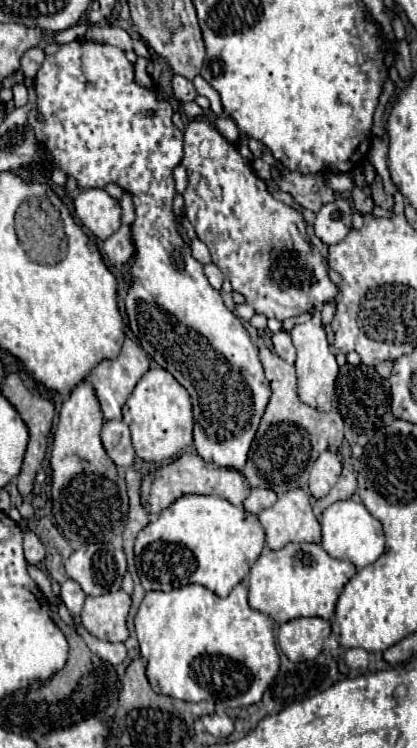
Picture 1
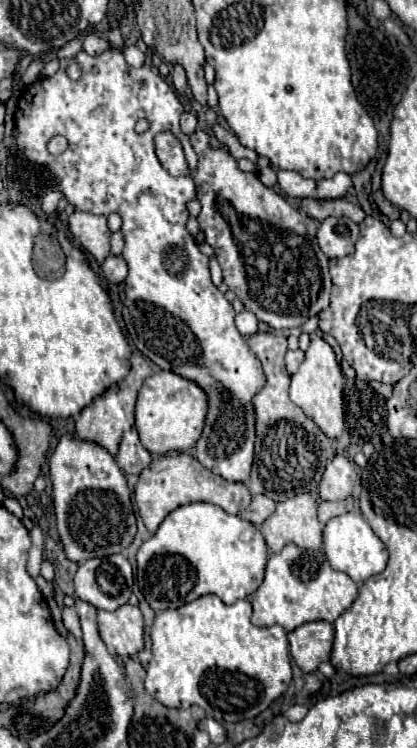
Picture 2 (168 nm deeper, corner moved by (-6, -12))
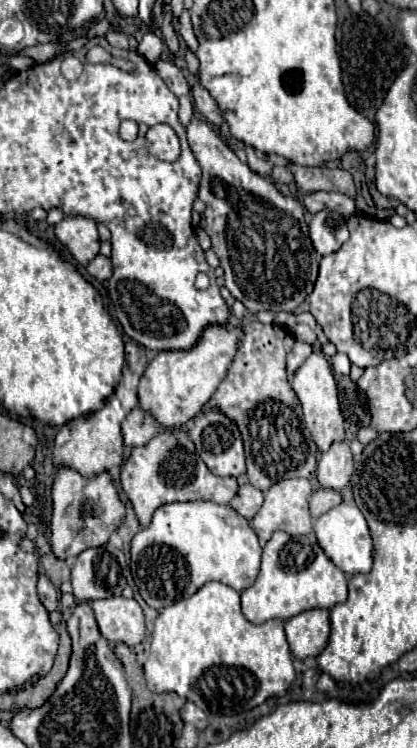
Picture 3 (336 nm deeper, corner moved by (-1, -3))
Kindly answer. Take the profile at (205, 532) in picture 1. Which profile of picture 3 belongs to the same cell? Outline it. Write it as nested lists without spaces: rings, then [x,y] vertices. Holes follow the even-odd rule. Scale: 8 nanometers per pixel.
[[[176,501],[158,507],[150,527],[132,537],[130,571],[142,599],[160,611],[208,581],[220,581],[236,591],[248,589],[258,575],[260,555],[262,547],[250,521],[232,507],[212,501]]]

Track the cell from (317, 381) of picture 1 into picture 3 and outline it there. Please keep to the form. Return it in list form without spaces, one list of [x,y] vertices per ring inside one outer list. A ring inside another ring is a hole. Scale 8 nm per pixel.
[[[320,349],[312,351],[312,355],[304,361],[304,365],[290,379],[290,385],[292,385],[294,393],[298,395],[298,399],[302,403],[306,427],[314,435],[314,441],[316,441],[318,449],[328,451],[328,447],[332,443],[344,441],[344,417],[342,417],[342,411],[340,411],[334,371],[330,367],[330,361],[324,357],[324,353]]]

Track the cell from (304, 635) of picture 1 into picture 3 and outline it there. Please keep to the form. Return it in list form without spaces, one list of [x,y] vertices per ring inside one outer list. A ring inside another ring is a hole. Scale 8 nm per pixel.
[[[310,609],[300,615],[294,615],[284,623],[290,651],[298,659],[310,655],[320,655],[328,643],[330,635],[330,611],[328,609]]]

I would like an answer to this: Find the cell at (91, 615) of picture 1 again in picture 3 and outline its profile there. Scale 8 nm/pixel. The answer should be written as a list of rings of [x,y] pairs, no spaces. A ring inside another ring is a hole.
[[[110,597],[110,599],[92,601],[90,605],[96,613],[100,633],[106,641],[126,643],[134,647],[144,639],[145,619],[142,615],[142,607],[136,603],[136,599]]]

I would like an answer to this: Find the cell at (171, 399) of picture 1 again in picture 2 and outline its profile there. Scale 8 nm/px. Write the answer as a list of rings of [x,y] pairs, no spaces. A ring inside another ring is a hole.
[[[161,370],[149,376],[139,390],[135,428],[139,432],[143,446],[151,454],[187,452],[199,440],[205,416],[207,416],[207,396],[203,396],[203,388],[191,384],[191,380],[183,380],[183,376],[175,376],[175,372]]]

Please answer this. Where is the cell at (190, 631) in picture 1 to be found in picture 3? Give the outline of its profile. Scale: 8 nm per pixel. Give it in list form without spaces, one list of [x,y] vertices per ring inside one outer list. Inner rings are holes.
[[[218,581],[202,585],[188,599],[180,599],[164,607],[154,623],[150,657],[144,663],[144,677],[152,693],[174,691],[188,701],[202,707],[208,715],[236,715],[250,711],[264,703],[268,697],[280,697],[294,681],[292,655],[284,635],[284,621],[270,619],[262,625],[250,623],[240,609],[240,593]]]

